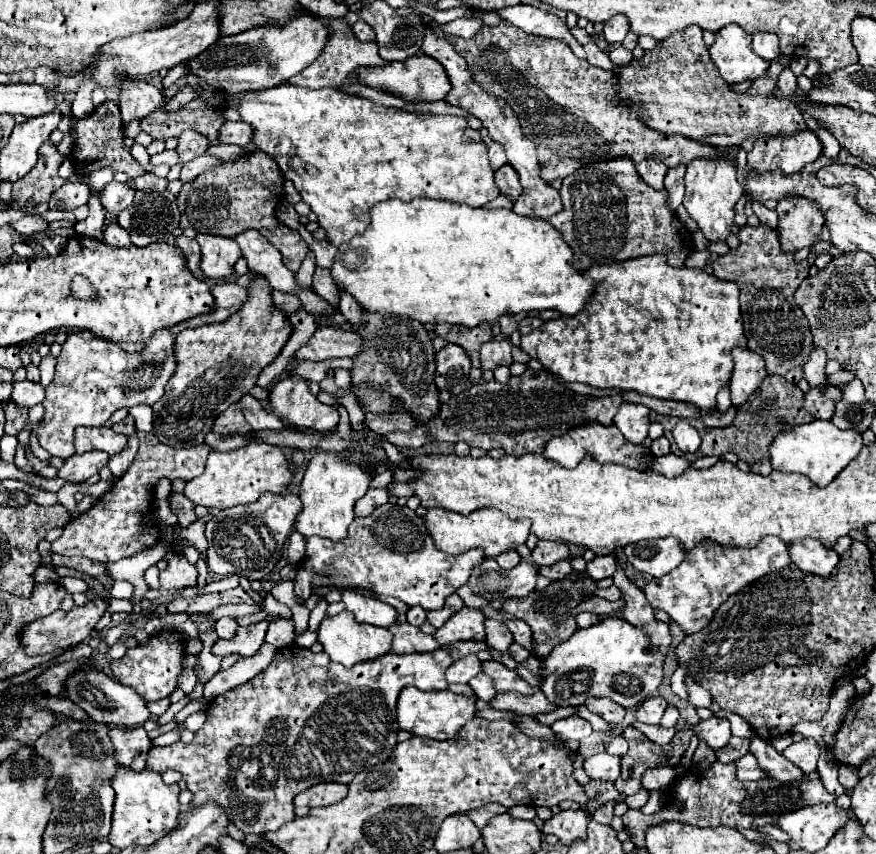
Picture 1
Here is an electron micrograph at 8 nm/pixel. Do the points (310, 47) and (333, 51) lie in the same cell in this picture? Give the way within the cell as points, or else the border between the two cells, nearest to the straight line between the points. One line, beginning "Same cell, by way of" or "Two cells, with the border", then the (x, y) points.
Two cells, with the border (289, 82), (294, 75), (307, 70), (320, 56), (329, 35), (329, 31), (325, 28), (324, 20)

